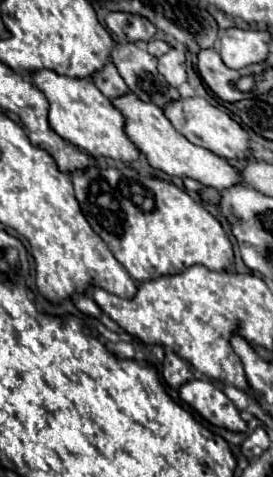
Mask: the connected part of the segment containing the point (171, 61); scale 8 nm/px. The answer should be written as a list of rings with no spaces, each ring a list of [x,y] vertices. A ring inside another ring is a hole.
[[[171,49],[167,55],[159,57],[159,73],[171,83],[173,87],[179,87],[187,81],[185,75],[185,55],[177,49]]]

